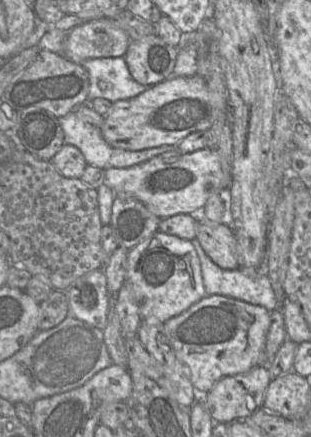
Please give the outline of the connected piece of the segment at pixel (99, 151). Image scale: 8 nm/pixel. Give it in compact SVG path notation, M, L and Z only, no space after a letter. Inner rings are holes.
M74 111L58 118L58 122L64 133L64 143L77 147L88 165L103 170L128 168L177 149L177 145L163 145L140 151L114 148L104 140L100 128L85 123Z

